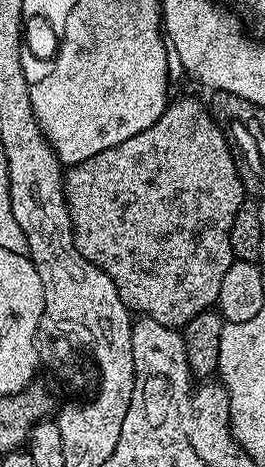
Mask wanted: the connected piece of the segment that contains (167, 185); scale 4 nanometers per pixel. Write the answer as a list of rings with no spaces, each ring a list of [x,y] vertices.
[[[179,99],[172,102],[165,113],[149,129],[137,133],[137,137],[129,137],[129,141],[121,141],[121,145],[113,145],[113,149],[105,149],[96,156],[89,157],[75,166],[68,166],[63,180],[63,194],[67,200],[67,208],[71,214],[71,225],[75,233],[75,247],[93,265],[97,265],[110,279],[121,297],[121,301],[129,309],[142,313],[153,321],[161,321],[161,325],[182,329],[187,326],[197,313],[212,310],[218,304],[221,293],[221,281],[225,273],[229,273],[231,264],[236,262],[230,233],[233,229],[233,217],[242,209],[245,202],[243,196],[243,179],[239,176],[240,164],[236,152],[225,134],[224,128],[211,116],[211,108],[199,99]]]

